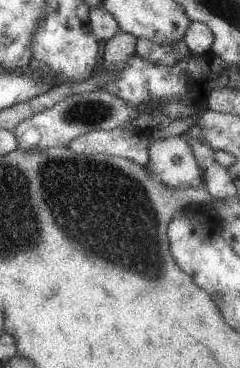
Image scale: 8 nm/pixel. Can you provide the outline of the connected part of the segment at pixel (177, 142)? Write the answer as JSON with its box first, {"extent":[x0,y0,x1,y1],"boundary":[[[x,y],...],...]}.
{"extent":[148,136,203,188],"boundary":[[[183,136],[151,139],[148,172],[174,188],[197,187],[203,183],[201,168],[190,143]]]}

